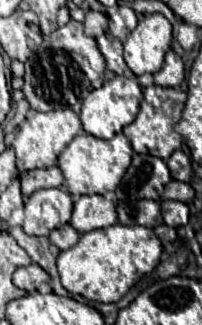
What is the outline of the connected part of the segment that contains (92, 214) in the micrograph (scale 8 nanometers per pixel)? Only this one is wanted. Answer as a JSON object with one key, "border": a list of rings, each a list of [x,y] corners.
{"border":[[[80,196],[74,204],[74,212],[70,218],[70,224],[80,234],[96,228],[106,228],[116,222],[116,206],[104,196]]]}

